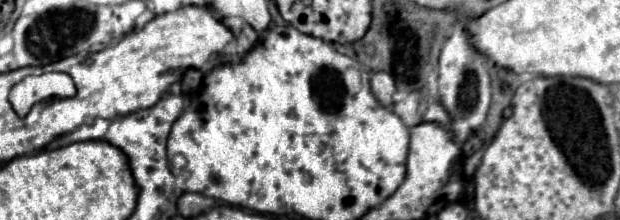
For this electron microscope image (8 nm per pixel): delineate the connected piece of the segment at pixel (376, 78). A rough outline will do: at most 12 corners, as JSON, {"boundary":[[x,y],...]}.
{"boundary":[[387,72],[371,76],[371,92],[385,108],[391,108],[395,80]]}

